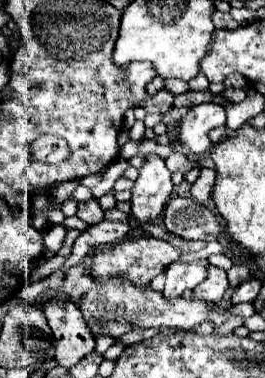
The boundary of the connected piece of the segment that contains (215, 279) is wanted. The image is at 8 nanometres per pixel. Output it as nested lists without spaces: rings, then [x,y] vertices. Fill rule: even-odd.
[[[210,267],[208,277],[194,289],[194,297],[216,303],[216,301],[220,301],[224,297],[226,289],[228,289],[226,271],[218,269],[218,267]]]

